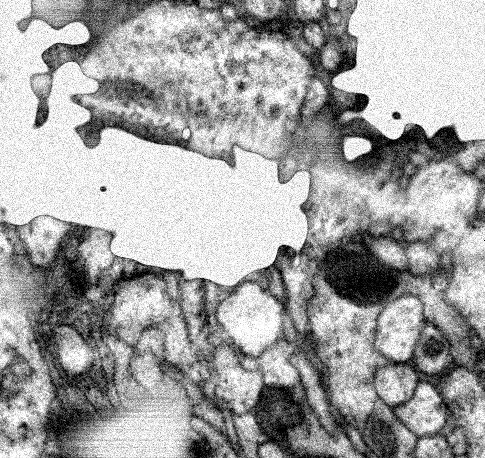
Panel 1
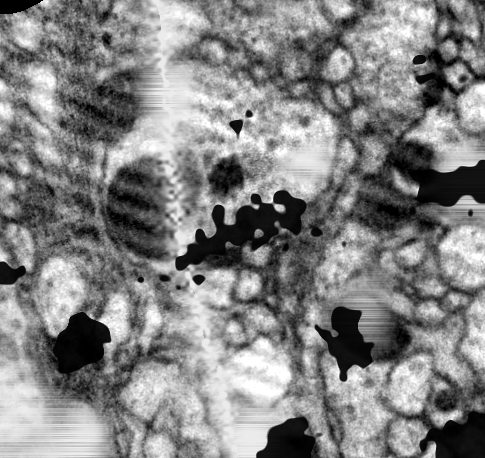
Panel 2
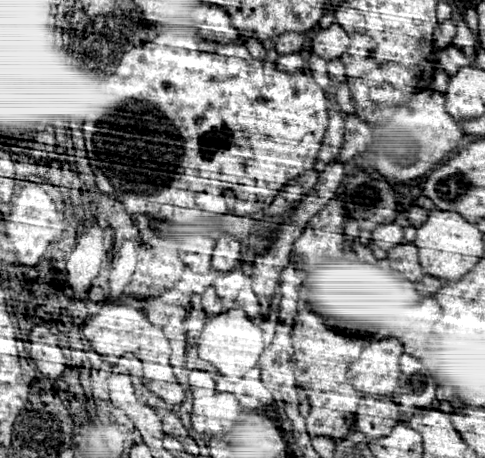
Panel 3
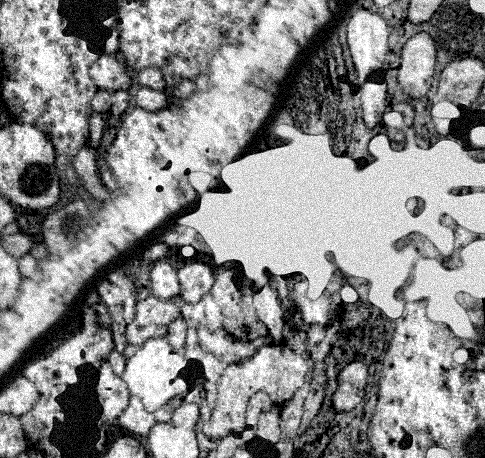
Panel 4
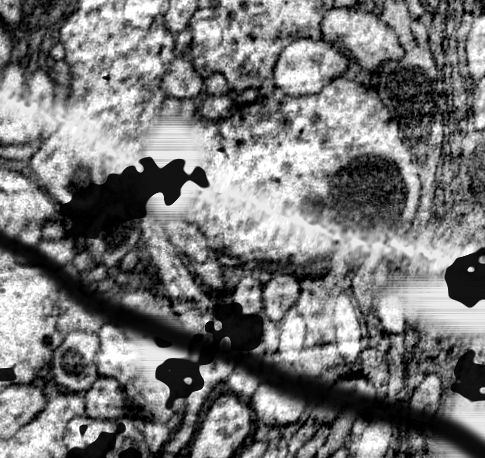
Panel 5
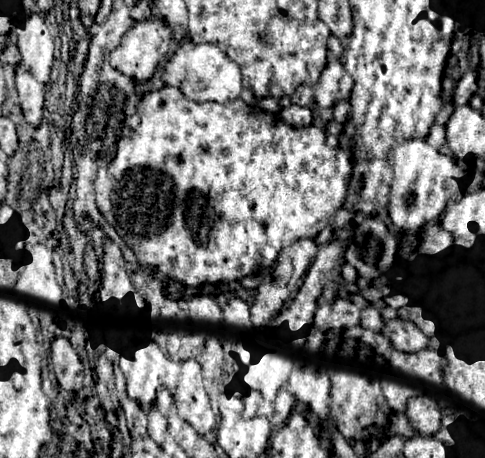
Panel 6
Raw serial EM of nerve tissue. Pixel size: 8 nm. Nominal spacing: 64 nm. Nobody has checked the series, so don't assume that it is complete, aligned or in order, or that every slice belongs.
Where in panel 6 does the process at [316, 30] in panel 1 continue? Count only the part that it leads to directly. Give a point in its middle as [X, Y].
[344, 112]

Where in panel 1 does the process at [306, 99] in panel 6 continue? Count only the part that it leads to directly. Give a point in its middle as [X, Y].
[267, 4]

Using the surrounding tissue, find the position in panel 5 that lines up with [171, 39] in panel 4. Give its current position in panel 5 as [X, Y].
[239, 40]

